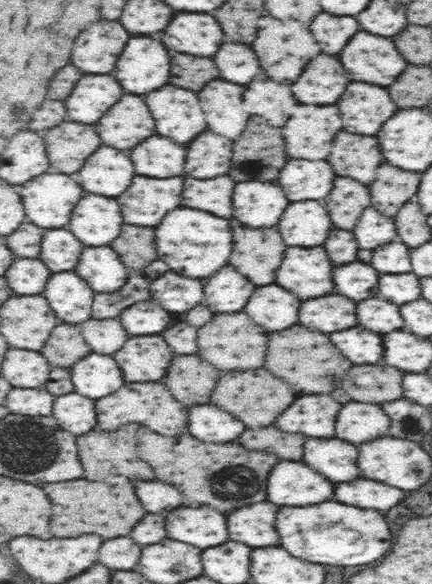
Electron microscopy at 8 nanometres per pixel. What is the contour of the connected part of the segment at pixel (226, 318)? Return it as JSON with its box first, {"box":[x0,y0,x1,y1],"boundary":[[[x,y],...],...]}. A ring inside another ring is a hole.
{"box":[197,313,267,371],"boundary":[[[225,313],[215,315],[207,325],[203,325],[197,331],[197,343],[199,343],[199,355],[215,365],[217,369],[225,371],[247,371],[263,367],[265,363],[265,349],[267,349],[267,333],[259,325],[255,325],[247,313]],[[251,339],[251,347],[249,347]]]}

